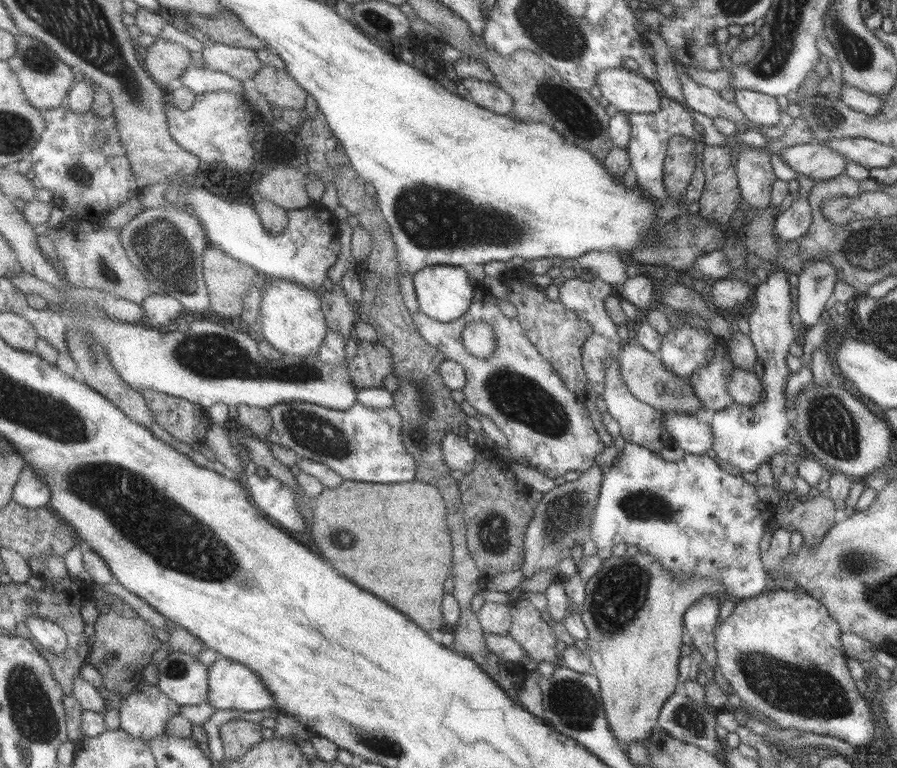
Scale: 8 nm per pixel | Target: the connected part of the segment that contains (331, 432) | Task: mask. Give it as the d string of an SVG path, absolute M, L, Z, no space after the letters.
M289 401L269 409L274 418L270 441L294 450L302 458L330 466L345 480L390 485L417 478L417 461L405 445L403 421L394 406L373 410L358 402L349 410L335 410L310 402Z

